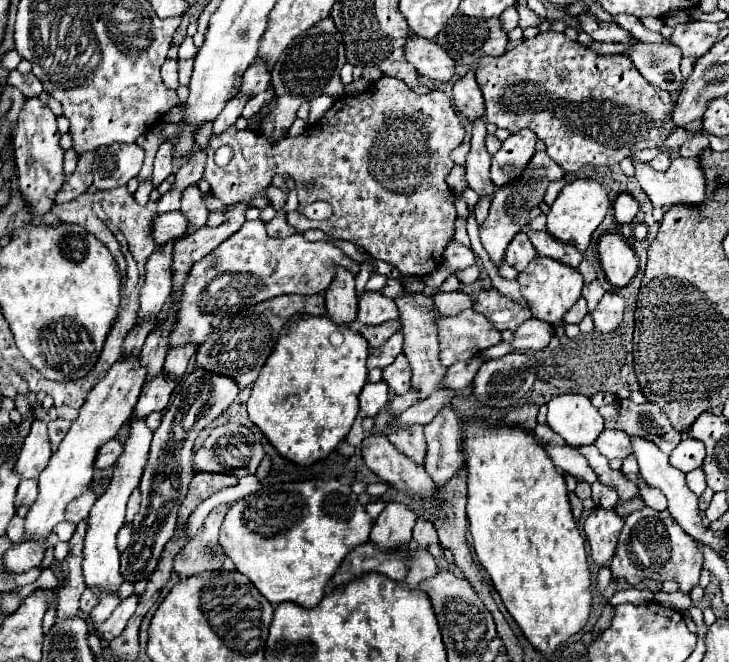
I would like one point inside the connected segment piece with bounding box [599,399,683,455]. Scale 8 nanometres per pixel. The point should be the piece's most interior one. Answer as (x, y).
(647, 421)

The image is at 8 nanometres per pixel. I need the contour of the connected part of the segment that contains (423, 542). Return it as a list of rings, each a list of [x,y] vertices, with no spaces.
[[[421,517],[417,519],[417,523],[415,523],[415,527],[413,527],[413,539],[415,539],[421,547],[427,547],[429,543],[437,543],[437,541],[439,541],[433,523],[423,521]]]

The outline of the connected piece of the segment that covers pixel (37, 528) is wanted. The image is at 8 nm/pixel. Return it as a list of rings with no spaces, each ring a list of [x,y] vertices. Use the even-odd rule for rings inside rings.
[[[121,355],[113,367],[109,369],[107,377],[101,379],[95,389],[89,391],[79,417],[73,421],[69,433],[65,435],[59,449],[51,455],[49,465],[39,475],[39,497],[29,507],[29,513],[25,517],[25,529],[31,535],[31,541],[25,541],[21,545],[13,545],[5,555],[5,571],[7,573],[23,573],[33,567],[37,567],[45,553],[45,537],[51,533],[51,529],[65,521],[65,507],[69,501],[73,501],[77,495],[87,491],[87,483],[93,479],[95,471],[95,455],[97,449],[113,439],[117,431],[123,427],[125,421],[131,419],[135,403],[139,399],[139,393],[147,379],[147,367],[139,363],[137,355]]]

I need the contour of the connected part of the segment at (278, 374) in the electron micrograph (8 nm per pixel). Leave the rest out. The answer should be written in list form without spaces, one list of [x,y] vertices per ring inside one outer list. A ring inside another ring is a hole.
[[[295,317],[285,329],[285,333],[279,337],[279,343],[275,345],[271,359],[267,359],[267,363],[263,365],[259,379],[253,383],[247,403],[249,419],[253,421],[253,425],[259,427],[259,431],[267,437],[267,441],[283,459],[301,467],[325,459],[337,447],[337,443],[347,437],[359,413],[359,393],[367,383],[367,355],[367,341],[359,333],[351,331],[347,325],[337,325],[329,317]],[[335,335],[341,337],[341,341],[335,343]]]

